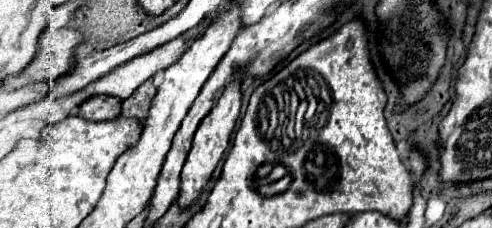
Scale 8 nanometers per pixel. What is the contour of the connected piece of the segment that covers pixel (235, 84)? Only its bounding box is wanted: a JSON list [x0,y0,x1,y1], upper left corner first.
[180,80,242,208]

